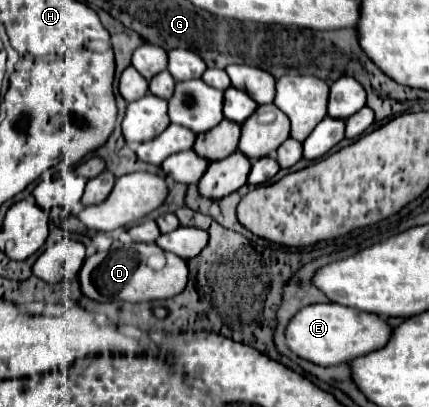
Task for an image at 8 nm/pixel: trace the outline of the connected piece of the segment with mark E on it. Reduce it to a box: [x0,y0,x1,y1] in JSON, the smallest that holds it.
[287,303,393,365]

